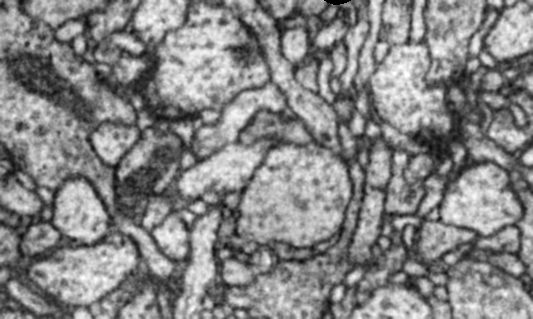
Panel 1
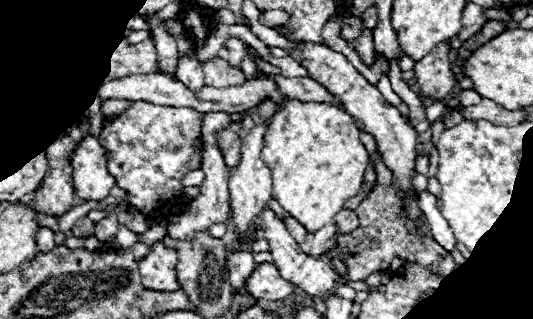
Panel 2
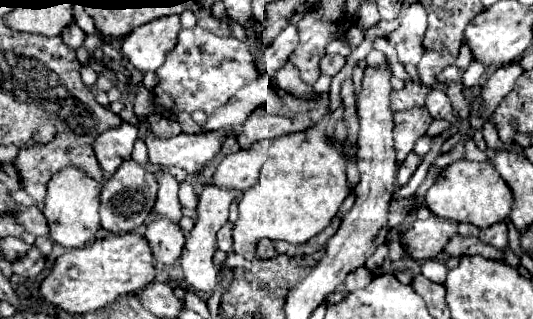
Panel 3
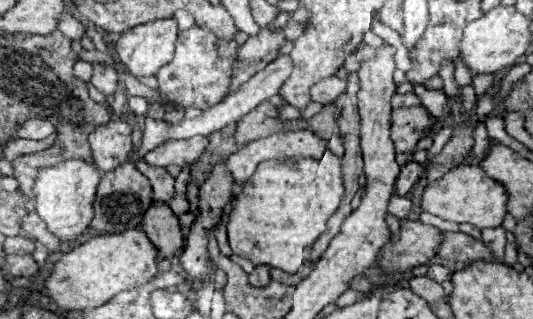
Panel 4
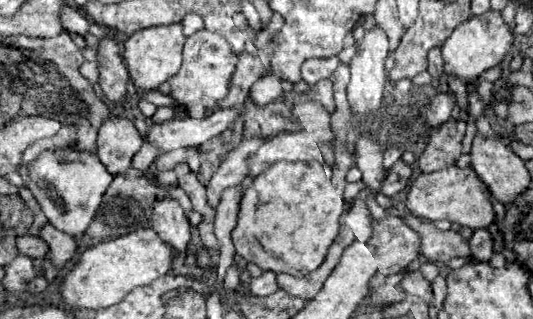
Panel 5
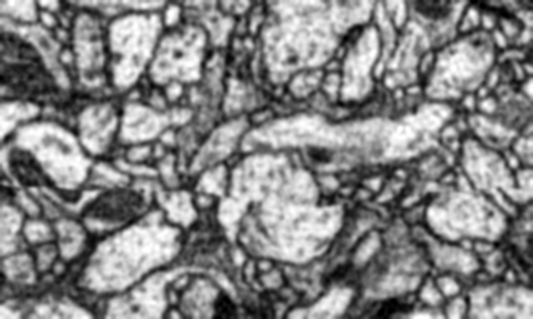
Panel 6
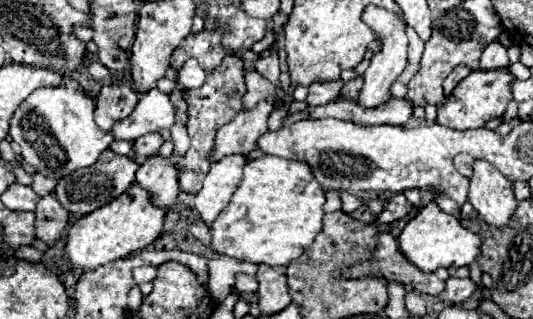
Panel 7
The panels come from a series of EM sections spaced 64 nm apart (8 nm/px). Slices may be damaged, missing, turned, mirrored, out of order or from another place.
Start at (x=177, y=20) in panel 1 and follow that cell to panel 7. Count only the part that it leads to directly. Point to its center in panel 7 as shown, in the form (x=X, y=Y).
(x=161, y=26)

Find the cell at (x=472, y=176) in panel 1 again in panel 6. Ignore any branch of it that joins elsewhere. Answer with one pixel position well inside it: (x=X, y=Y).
(x=456, y=212)

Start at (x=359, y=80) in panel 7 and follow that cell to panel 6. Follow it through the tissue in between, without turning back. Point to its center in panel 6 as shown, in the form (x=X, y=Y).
(x=332, y=84)

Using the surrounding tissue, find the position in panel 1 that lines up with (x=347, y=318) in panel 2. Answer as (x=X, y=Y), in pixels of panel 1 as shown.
(x=186, y=318)

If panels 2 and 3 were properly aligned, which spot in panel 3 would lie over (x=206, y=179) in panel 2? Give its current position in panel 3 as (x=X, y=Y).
(x=215, y=134)

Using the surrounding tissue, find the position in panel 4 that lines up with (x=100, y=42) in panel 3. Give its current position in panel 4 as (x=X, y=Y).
(x=98, y=41)

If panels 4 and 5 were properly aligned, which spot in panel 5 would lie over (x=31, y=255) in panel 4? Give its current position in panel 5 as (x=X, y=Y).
(x=39, y=257)

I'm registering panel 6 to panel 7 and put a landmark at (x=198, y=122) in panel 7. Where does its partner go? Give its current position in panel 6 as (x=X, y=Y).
(x=181, y=130)

